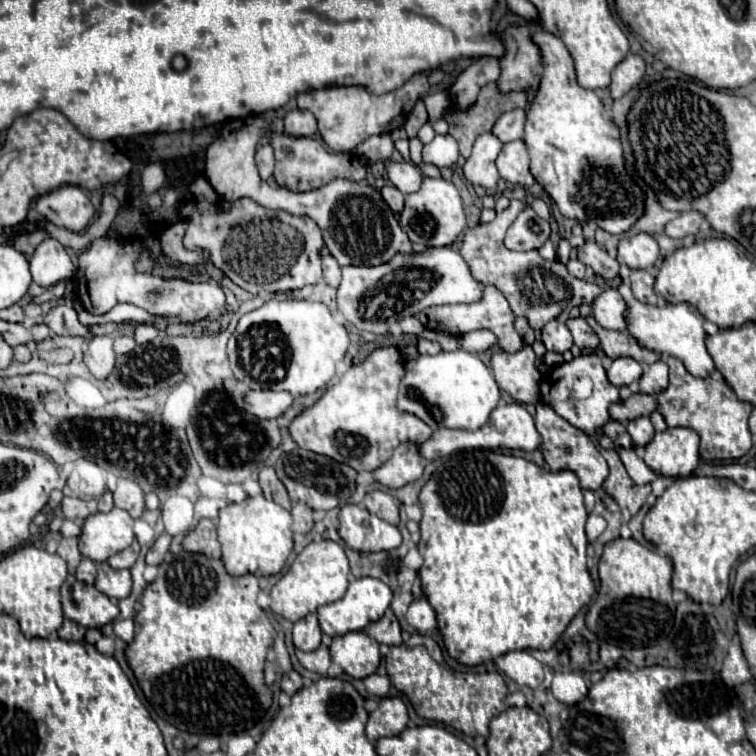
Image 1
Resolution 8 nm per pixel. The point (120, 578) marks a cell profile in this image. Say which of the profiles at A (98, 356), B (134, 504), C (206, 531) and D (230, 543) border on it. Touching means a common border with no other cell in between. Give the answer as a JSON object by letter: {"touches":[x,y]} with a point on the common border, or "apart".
{"A":"apart","B":"apart","C":"apart","D":"apart"}

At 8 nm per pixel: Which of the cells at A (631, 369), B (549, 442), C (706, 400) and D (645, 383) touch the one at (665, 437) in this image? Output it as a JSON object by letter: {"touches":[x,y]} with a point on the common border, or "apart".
{"A":"apart","B":"apart","C":{"touches":[696,432]},"D":"apart"}

